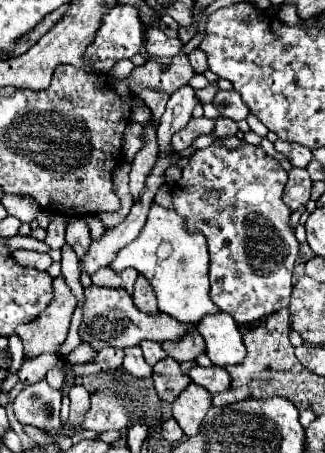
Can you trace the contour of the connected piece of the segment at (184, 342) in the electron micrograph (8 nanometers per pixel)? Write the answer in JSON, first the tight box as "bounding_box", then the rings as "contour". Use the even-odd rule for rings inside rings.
{"bounding_box":[162,332,206,362],"contour":[[[192,332],[190,336],[184,336],[182,340],[162,342],[162,348],[176,362],[190,362],[190,360],[196,360],[200,354],[204,354],[206,344],[198,332]]]}

